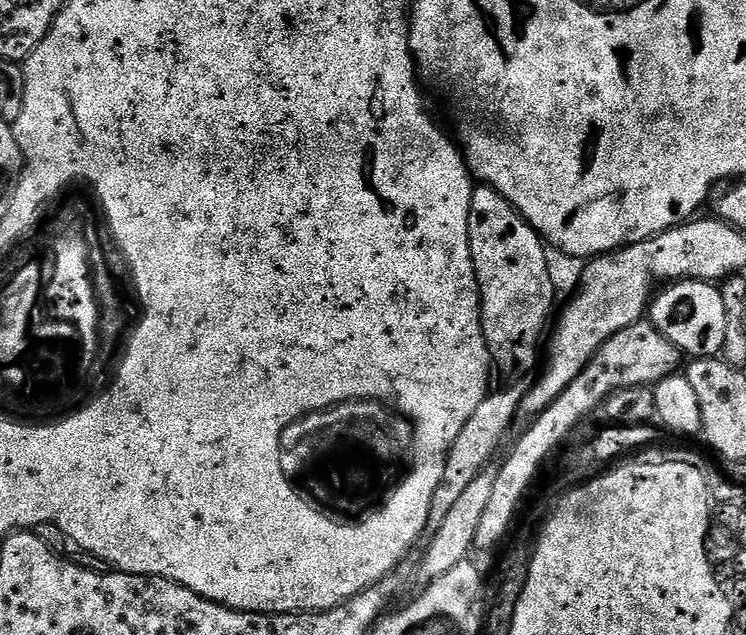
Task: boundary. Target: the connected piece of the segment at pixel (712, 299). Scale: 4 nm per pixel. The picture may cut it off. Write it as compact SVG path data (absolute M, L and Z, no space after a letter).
M677 280L661 287L650 304L650 322L685 357L719 357L726 346L728 307L724 293L707 280Z

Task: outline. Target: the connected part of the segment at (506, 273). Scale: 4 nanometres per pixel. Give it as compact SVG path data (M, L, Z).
M476 186L472 189L468 233L476 267L476 281L480 287L480 321L495 375L499 379L501 376L508 380L504 382L520 382L516 380L531 374L532 367L536 364L536 351L540 348L540 335L543 334L544 327L546 332L553 319L552 303L556 300L556 284L552 281L551 270L548 269L549 249L540 233L528 225L524 215L498 189L487 186Z

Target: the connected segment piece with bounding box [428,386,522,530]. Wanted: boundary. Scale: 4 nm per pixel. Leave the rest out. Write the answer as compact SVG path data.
M508 386L505 392L493 391L484 401L478 410L474 410L474 415L470 417L470 422L462 426L462 434L454 438L454 446L450 446L448 457L446 458L446 474L442 476L442 482L439 483L438 490L434 496L430 518L428 519L429 529L436 529L442 526L448 511L454 507L456 500L478 478L478 474L483 468L489 467L496 456L496 451L504 444L504 439L508 436L508 431L512 428L512 419L517 419L520 410L520 401L522 397L519 387Z

